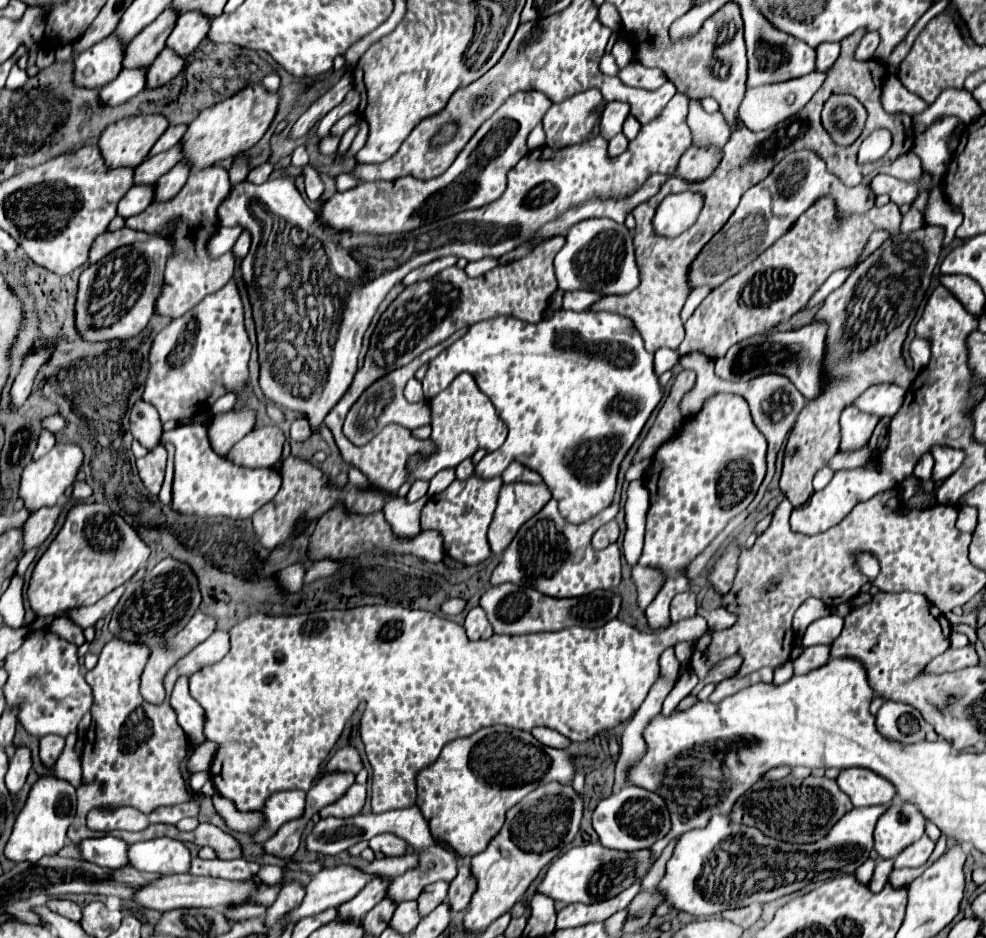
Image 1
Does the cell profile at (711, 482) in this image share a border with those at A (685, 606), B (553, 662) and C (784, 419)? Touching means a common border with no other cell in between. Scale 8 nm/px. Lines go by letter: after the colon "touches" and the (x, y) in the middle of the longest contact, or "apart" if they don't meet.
A: touches (674, 596)
B: touches (663, 627)
C: touches (749, 412)

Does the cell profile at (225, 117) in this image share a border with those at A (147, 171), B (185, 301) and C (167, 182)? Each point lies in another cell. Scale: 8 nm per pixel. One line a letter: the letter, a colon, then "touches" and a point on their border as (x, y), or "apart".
A: touches (182, 149)
B: touches (204, 168)
C: touches (189, 163)

